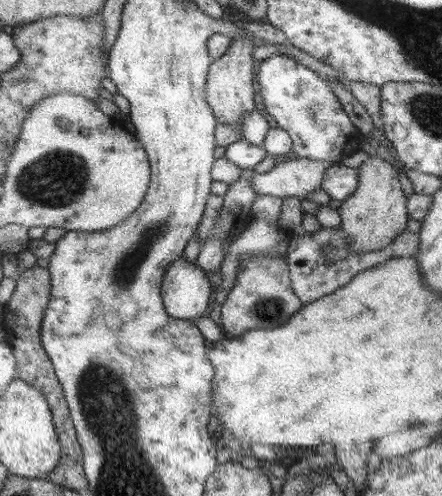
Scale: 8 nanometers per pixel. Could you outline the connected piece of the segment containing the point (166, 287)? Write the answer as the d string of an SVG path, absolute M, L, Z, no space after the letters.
M182 256L166 267L163 277L161 297L170 316L194 321L206 314L212 289L204 269Z

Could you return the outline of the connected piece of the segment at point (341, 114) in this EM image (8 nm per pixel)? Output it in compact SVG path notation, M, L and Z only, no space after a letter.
M271 55L260 64L258 70L258 84L260 84L260 96L265 104L268 114L276 120L278 127L285 130L292 140L292 152L298 158L317 161L328 161L338 164L345 156L361 150L363 136L352 124L348 115L339 103L338 97L332 92L326 79L320 78L316 72L297 64L292 57L284 55Z

